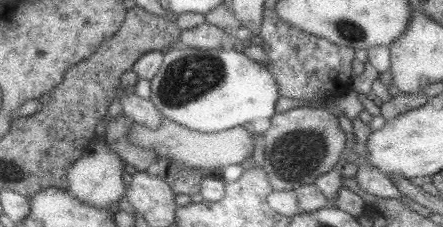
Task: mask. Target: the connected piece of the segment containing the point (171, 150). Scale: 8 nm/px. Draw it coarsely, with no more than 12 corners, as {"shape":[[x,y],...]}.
{"shape":[[163,116],[133,121],[131,144],[191,168],[242,164],[255,150],[243,126],[204,133]]}

